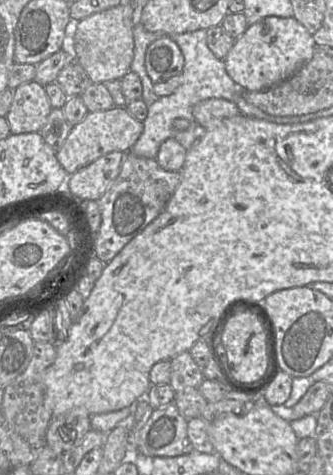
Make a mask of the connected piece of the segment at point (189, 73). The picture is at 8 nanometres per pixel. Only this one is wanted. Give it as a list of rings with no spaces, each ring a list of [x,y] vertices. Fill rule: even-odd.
[[[137,21],[133,26],[134,55],[130,70],[136,73],[142,83],[142,100],[148,106],[148,114],[143,121],[143,132],[132,146],[130,151],[145,158],[155,158],[160,145],[168,138],[174,137],[175,129],[173,121],[177,118],[184,118],[195,121],[193,117],[193,107],[206,99],[220,98],[235,100],[241,94],[241,89],[230,78],[225,69],[224,60],[218,59],[207,45],[207,30],[199,29],[193,32],[170,34],[181,49],[184,56],[184,66],[182,70],[182,83],[170,95],[157,97],[153,90],[153,82],[145,68],[145,53],[148,46],[156,39],[164,36],[164,33],[149,32]]]

